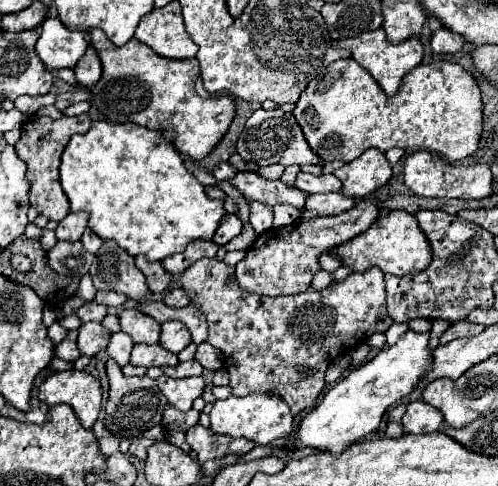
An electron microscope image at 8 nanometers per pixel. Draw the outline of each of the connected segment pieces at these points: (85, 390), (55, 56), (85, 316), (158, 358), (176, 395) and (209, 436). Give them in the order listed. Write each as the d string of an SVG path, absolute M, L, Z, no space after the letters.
M50 372L38 390L38 398L48 406L72 406L84 428L92 428L100 414L102 388L100 382L88 372Z
M48 16L42 22L42 34L36 42L36 52L48 68L74 68L86 48L86 32L66 28L58 16Z
M86 302L82 308L76 310L76 316L84 322L102 322L102 318L106 316L106 306L96 304L96 302Z
M136 344L130 356L132 366L176 366L178 358L176 354L164 350L160 344Z
M162 374L156 382L158 382L160 392L168 398L168 402L172 406L176 406L178 410L182 410L182 412L192 408L194 398L202 396L202 390L206 386L202 376L192 376L192 378L176 380L176 378L170 378L170 376Z
M196 424L190 430L186 430L186 442L196 452L198 460L204 462L204 460L220 458L220 456L232 452L234 440L226 434L214 434L210 428Z

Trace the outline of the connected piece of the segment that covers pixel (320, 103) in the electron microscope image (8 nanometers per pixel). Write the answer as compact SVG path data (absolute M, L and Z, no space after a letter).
M352 58L336 60L328 64L318 78L312 78L308 82L292 114L300 124L310 148L324 162L352 162L368 148L378 148L380 152L386 152L390 148L432 150L446 156L446 160L456 162L478 150L482 134L482 100L476 80L462 66L444 60L416 66L410 74L406 74L398 94L394 96L386 96L384 90L376 84L376 80Z

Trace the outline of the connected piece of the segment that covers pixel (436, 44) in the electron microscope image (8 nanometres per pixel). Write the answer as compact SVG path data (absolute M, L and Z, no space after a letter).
M440 28L432 34L432 50L436 54L456 54L464 46L464 38L460 34L450 32L448 28Z

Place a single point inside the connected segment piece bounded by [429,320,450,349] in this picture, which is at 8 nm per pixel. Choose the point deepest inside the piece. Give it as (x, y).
(439, 327)

